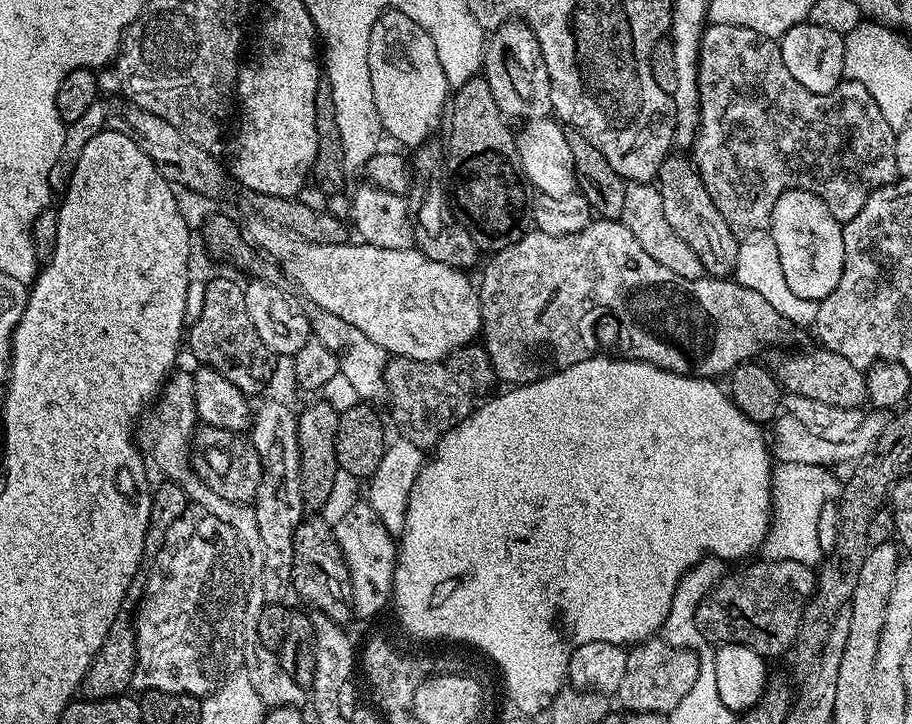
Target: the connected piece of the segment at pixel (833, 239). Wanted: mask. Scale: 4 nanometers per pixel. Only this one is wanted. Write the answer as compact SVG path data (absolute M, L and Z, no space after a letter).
M801 188L782 193L774 202L770 237L781 258L786 286L794 295L819 302L836 289L844 269L844 230L822 198Z

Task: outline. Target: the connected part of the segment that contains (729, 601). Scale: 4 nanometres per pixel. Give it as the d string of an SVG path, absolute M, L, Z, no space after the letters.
M760 558L757 564L745 563L737 572L729 571L705 594L696 611L696 631L701 637L713 640L713 645L749 644L765 658L780 656L796 643L803 610L816 590L817 573L813 565L793 560L770 560Z

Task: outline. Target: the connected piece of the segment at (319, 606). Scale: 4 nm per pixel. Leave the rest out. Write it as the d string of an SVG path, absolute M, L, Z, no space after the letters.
M305 518L294 530L294 562L290 566L291 587L295 595L300 595L308 604L313 604L316 610L335 620L337 624L347 625L347 620L353 619L353 599L351 578L342 550L335 540L333 525L323 518Z

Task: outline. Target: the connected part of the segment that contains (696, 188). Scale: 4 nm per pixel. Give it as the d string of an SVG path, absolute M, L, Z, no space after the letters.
M669 154L660 163L658 173L658 187L662 194L662 211L666 213L674 234L683 238L698 254L705 273L712 278L728 278L735 270L735 260L738 258L738 250L741 241L737 233L730 226L726 226L726 218L718 214L718 206L706 194L706 186L702 182L699 172L696 171L695 163L684 156Z

